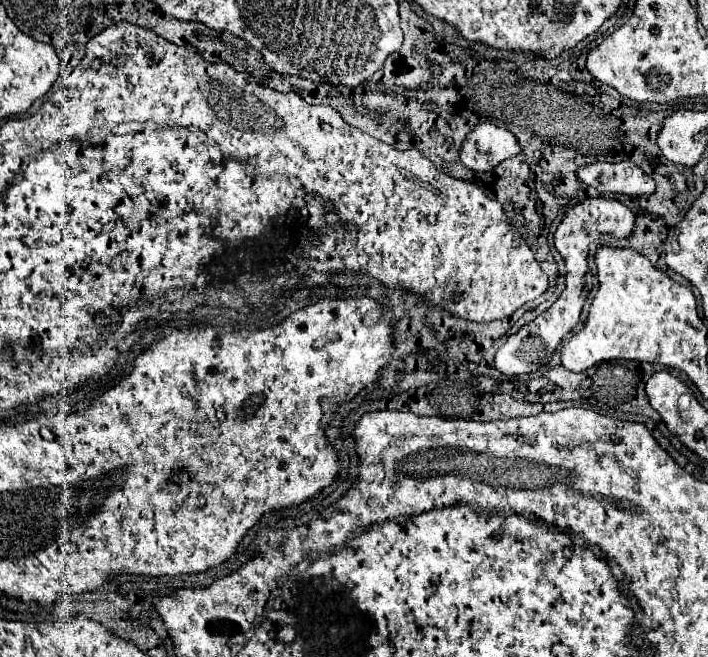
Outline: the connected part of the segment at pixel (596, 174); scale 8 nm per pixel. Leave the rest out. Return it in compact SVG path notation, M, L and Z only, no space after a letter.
M632 161L586 165L578 169L578 179L600 193L650 195L656 191L654 179Z

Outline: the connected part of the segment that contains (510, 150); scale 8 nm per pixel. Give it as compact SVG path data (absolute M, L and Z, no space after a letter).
M492 123L476 125L464 141L460 151L462 163L472 171L490 171L498 163L518 155L522 151L518 139L502 127Z

